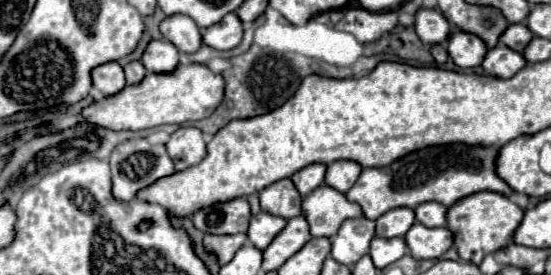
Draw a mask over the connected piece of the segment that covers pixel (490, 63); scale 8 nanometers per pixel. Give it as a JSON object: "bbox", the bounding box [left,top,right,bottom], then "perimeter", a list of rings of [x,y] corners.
{"bbox":[483,44,525,78],"perimeter":[[[497,44],[497,48],[489,48],[483,58],[483,70],[491,76],[509,78],[515,72],[519,72],[525,66],[525,58],[519,52],[513,52],[511,48],[505,48],[505,44]]]}

